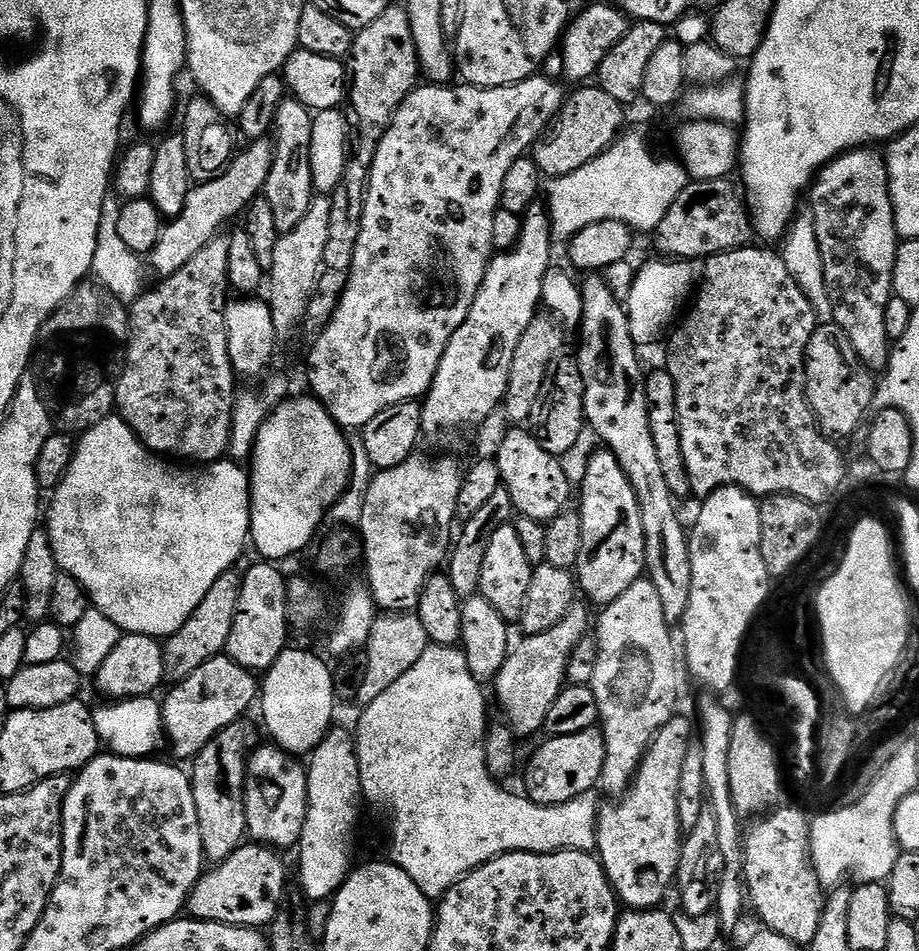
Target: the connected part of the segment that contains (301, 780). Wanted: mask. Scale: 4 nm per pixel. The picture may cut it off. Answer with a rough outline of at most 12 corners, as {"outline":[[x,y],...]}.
{"outline":[[282,748],[248,758],[248,836],[295,849],[308,806],[305,765]]}

